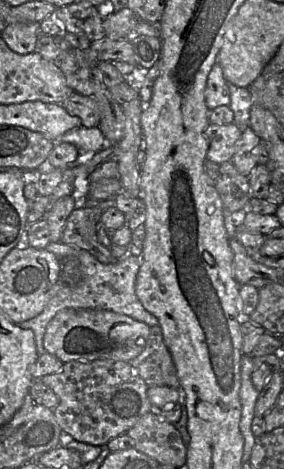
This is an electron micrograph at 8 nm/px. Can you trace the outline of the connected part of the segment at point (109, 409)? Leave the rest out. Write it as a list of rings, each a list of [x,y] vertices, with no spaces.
[[[96,360],[82,363],[71,361],[64,363],[59,372],[46,375],[40,381],[51,388],[58,397],[59,403],[53,412],[63,434],[90,445],[104,447],[115,437],[126,434],[143,415],[153,410],[147,397],[149,386],[128,362]]]

